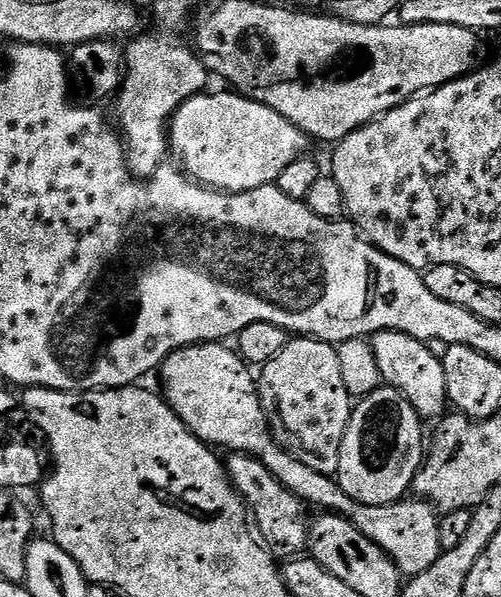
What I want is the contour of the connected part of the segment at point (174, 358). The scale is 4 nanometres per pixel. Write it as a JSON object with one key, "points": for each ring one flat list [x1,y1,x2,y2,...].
{"points":[[206,342,181,348,178,352,172,352,159,369,161,380,165,383,165,389,163,389,165,401,173,407,175,414,189,427,189,431,194,432,202,442,210,446,216,446,218,449,230,448,228,450,230,453,248,454,260,458,269,467,269,471,277,477,277,481,287,490,294,492,306,505,318,504,326,513,340,514,350,520,364,536,371,538,371,542,375,542,375,546,379,546,393,559,402,577,412,578,423,574,423,570,427,570,427,566,434,564,443,551,439,542,441,521,437,509,424,498,418,498,418,500,406,498,387,506,360,504,342,490,333,476,324,476,319,470,307,466,302,460,298,460,292,451,281,452,272,430,269,429,265,408,261,405,263,396,259,391,258,381,255,379,254,373,253,376,249,373,252,372,250,365,246,364,232,347,229,349,224,348,225,346,221,342]]}

